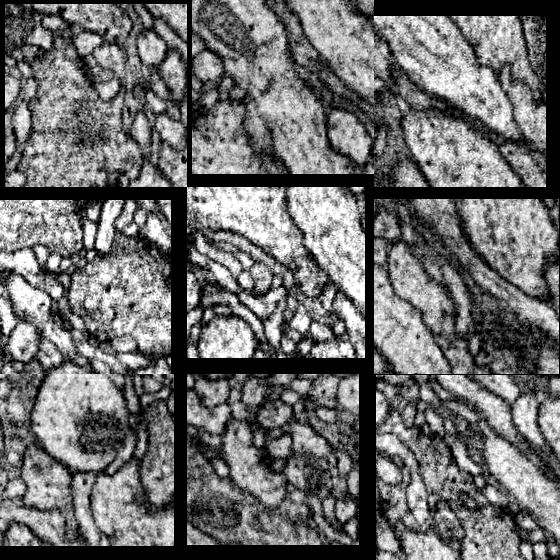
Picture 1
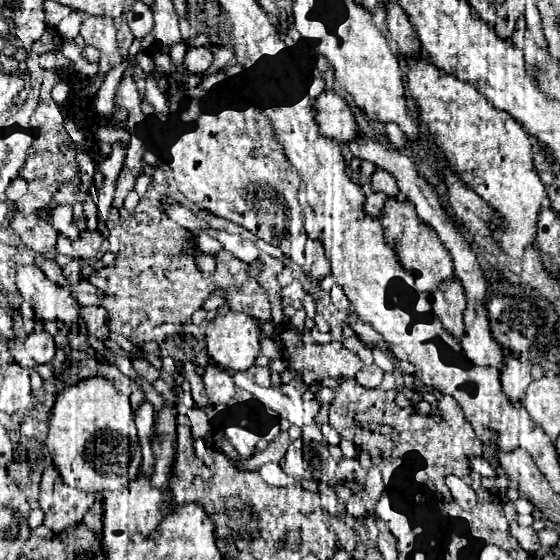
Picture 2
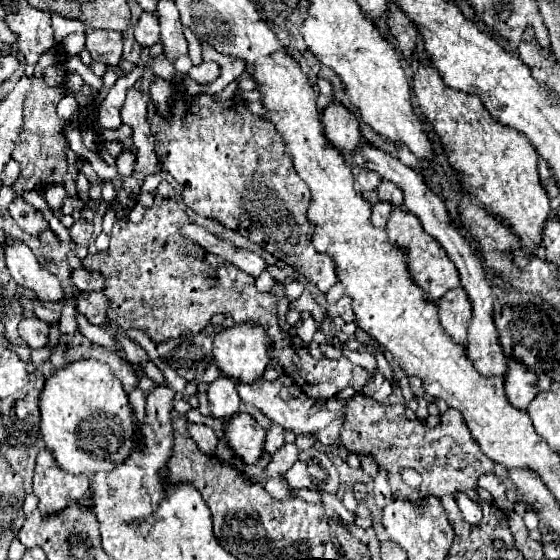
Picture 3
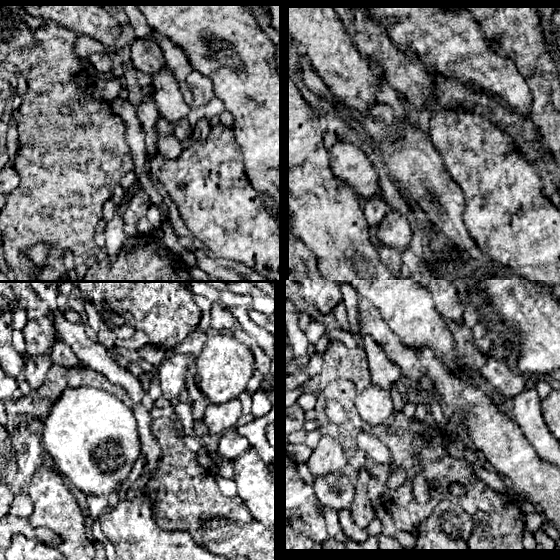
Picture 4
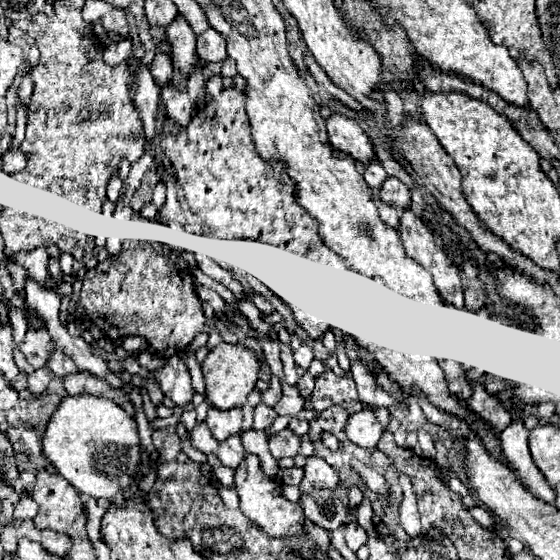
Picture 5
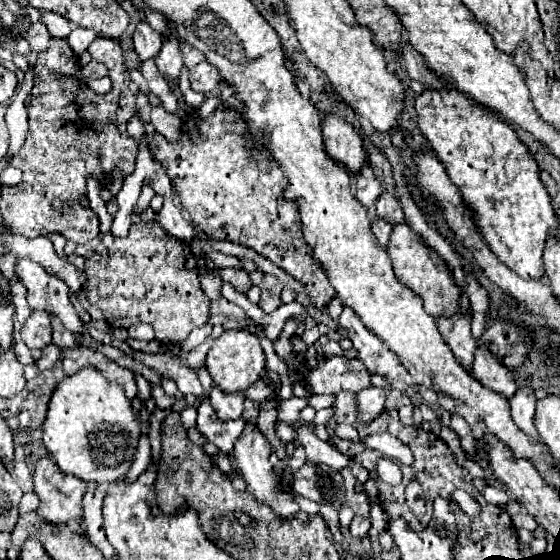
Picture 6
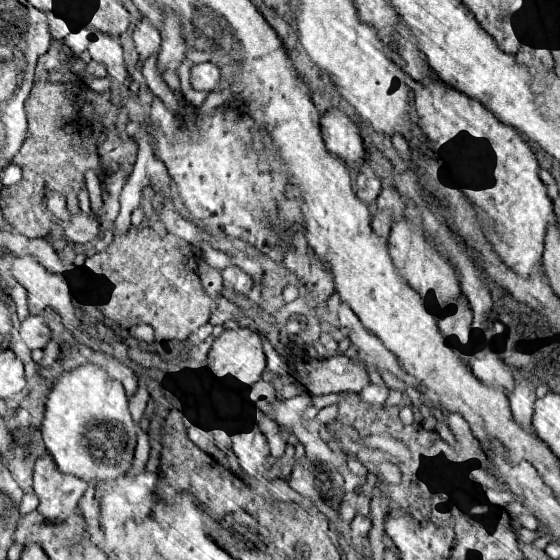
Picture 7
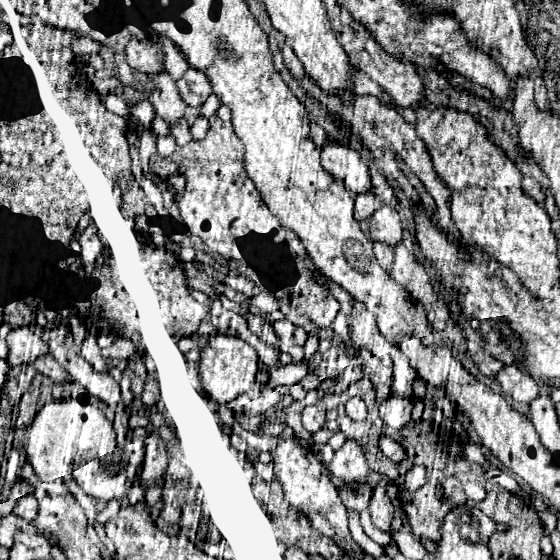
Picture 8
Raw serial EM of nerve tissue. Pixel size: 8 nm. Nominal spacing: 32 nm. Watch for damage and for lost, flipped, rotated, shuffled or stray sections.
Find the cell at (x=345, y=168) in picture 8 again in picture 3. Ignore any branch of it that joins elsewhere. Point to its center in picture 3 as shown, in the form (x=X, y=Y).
(x=339, y=124)

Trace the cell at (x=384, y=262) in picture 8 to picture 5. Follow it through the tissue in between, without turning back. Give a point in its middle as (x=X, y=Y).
(x=390, y=216)

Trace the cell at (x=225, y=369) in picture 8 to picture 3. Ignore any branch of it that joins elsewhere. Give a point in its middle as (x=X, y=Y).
(x=243, y=352)

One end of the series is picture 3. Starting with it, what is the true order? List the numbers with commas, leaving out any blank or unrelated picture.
3, 2, 7, 6, 1, 5, 4, 8

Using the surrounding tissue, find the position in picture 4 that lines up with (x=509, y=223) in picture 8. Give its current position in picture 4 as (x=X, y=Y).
(x=525, y=229)

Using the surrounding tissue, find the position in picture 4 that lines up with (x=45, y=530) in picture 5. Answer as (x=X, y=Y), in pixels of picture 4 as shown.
(x=41, y=527)

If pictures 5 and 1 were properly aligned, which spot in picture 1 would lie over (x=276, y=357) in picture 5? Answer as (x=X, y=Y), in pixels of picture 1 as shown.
(x=272, y=327)

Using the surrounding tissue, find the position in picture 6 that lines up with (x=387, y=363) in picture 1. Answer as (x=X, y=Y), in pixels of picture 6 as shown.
(x=389, y=351)

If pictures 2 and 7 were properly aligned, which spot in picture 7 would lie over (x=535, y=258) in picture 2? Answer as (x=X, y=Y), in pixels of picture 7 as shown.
(x=541, y=273)

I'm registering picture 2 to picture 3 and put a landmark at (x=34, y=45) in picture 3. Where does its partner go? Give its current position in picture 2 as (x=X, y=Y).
(x=28, y=30)

